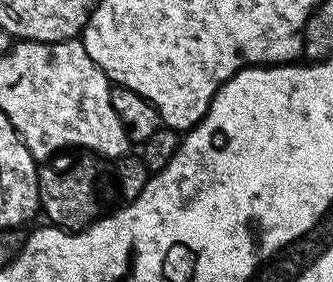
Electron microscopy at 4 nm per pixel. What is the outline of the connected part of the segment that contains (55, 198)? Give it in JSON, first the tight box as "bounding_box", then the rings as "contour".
{"bounding_box":[38,154,117,232],"contour":[[[94,154],[80,156],[83,157],[76,164],[71,164],[60,172],[50,168],[50,163],[47,162],[38,165],[42,215],[47,215],[54,227],[63,228],[66,232],[79,232],[94,224],[117,200],[117,185],[108,161]]]}

